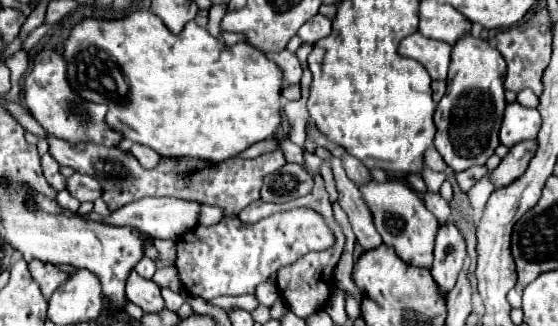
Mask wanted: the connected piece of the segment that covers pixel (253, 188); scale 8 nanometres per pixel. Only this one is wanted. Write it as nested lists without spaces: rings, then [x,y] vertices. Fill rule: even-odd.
[[[47,135],[49,153],[57,159],[59,165],[67,165],[77,173],[89,175],[99,181],[103,189],[103,201],[111,211],[125,207],[127,203],[139,201],[143,197],[183,197],[193,199],[203,205],[217,205],[225,215],[237,215],[243,207],[259,199],[265,175],[287,165],[283,151],[271,151],[257,159],[227,159],[223,163],[211,163],[195,157],[161,157],[159,165],[153,169],[141,167],[141,163],[127,151],[119,147],[71,147],[63,139]]]

